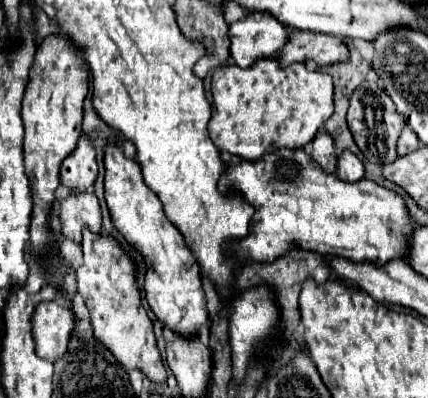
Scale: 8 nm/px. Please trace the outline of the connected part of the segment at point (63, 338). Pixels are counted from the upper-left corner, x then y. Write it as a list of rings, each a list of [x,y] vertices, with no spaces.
[[[55,300],[39,304],[31,318],[37,356],[49,362],[65,356],[65,348],[69,346],[69,336],[73,334],[75,322],[77,316],[71,306]]]

